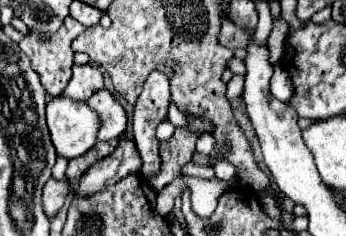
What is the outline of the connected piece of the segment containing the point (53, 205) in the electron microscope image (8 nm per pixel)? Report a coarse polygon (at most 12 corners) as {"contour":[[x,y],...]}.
{"contour":[[49,178],[43,186],[43,208],[49,218],[59,212],[71,184]]}

